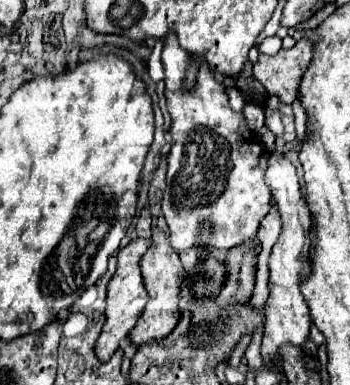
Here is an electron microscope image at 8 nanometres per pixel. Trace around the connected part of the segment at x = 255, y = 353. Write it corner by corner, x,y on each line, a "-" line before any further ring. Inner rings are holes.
256,330
252,337
251,344
248,346
244,357
246,356
247,365
252,369
259,369
262,365
261,362
261,344
263,338
263,330

